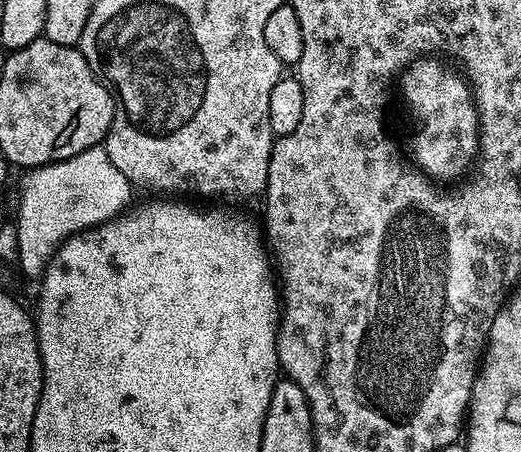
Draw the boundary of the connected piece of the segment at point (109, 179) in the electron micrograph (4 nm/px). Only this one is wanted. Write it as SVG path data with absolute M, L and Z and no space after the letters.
M102 145L85 150L76 157L66 158L64 161L35 167L27 175L29 176L22 185L18 203L16 247L18 263L23 273L35 279L45 274L47 266L66 241L83 231L93 230L104 223L114 221L126 209L124 207L129 203L130 195L134 193L130 182L124 177L124 173L113 165L105 146Z

